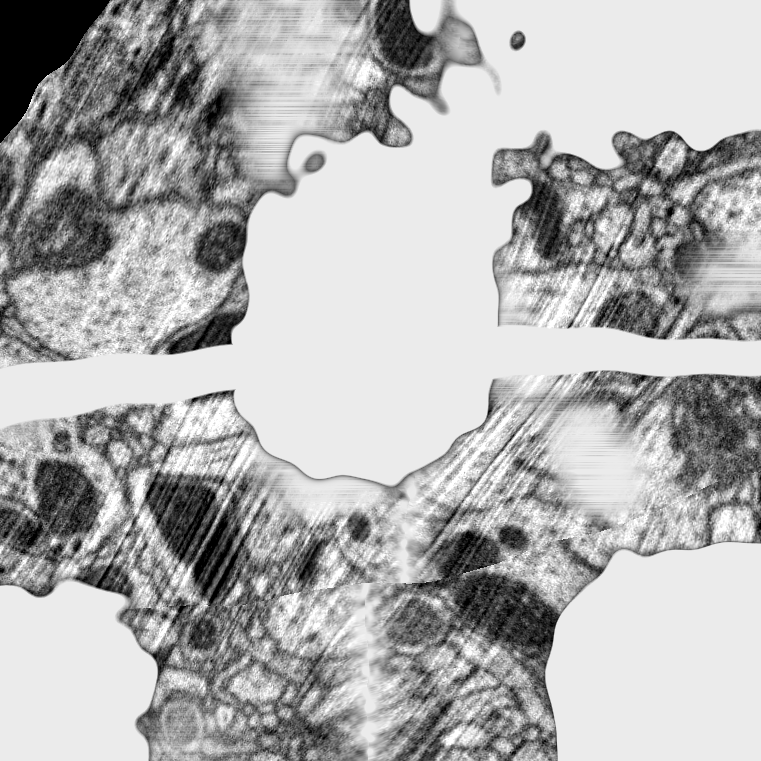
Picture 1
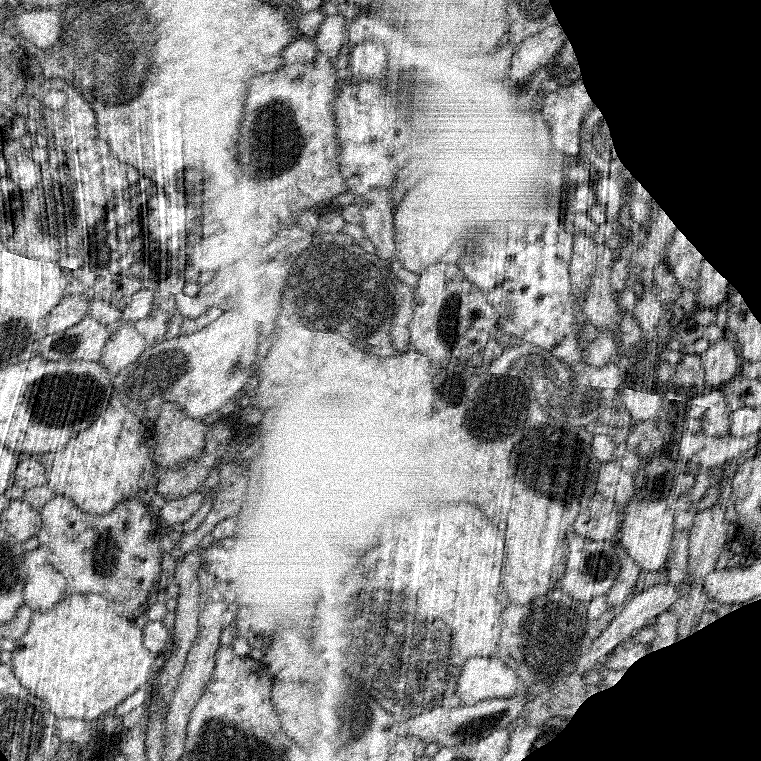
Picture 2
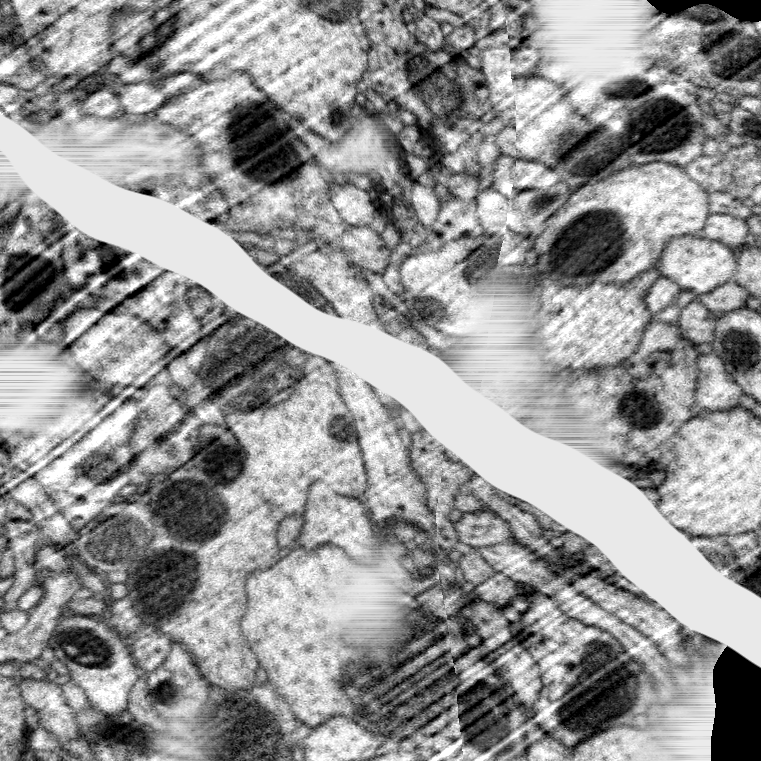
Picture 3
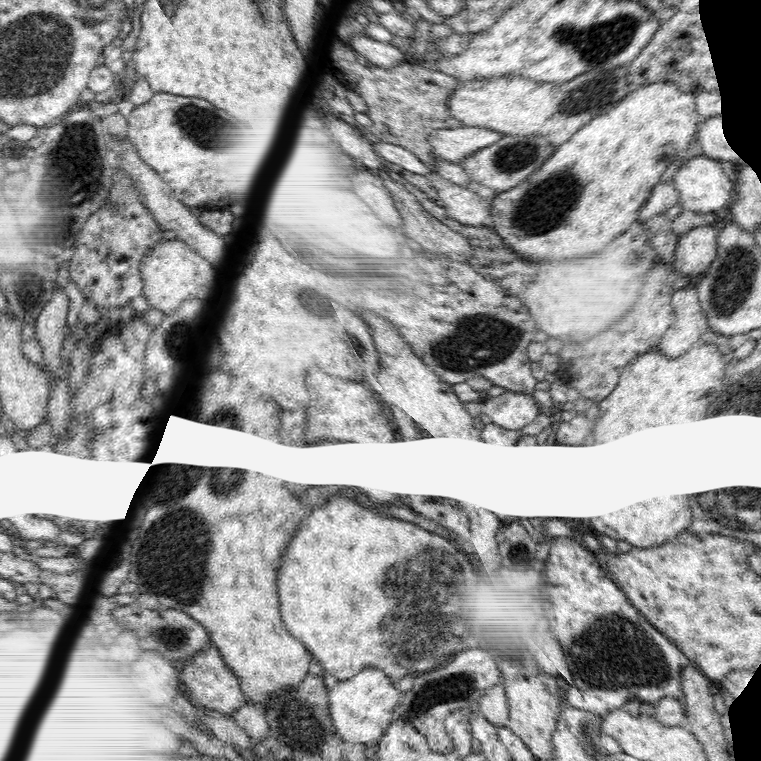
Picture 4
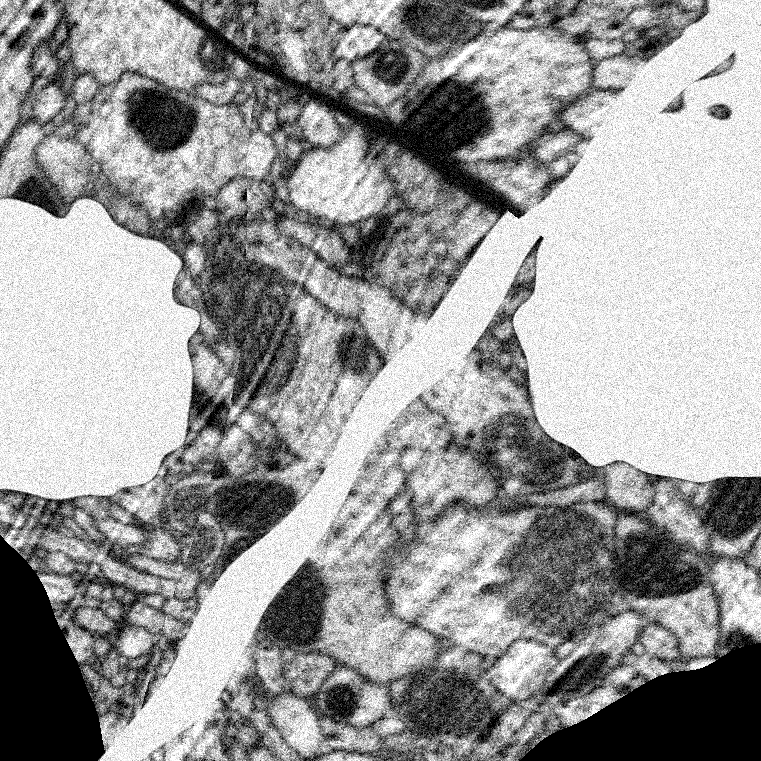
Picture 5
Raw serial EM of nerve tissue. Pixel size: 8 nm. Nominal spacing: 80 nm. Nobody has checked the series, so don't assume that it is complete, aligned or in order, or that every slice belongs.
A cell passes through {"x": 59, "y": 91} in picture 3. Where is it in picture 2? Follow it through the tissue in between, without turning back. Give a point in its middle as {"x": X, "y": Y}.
{"x": 367, "y": 61}

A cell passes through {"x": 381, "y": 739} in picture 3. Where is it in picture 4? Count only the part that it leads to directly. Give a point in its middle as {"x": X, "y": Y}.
{"x": 362, "y": 707}

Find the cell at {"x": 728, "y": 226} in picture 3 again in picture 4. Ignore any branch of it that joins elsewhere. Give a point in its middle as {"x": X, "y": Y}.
{"x": 719, "y": 138}

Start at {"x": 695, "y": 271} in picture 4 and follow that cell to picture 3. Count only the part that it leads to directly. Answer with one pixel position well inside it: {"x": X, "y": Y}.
{"x": 696, "y": 323}

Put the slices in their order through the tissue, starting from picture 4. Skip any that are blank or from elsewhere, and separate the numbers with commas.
4, 1, 5, 2, 3

